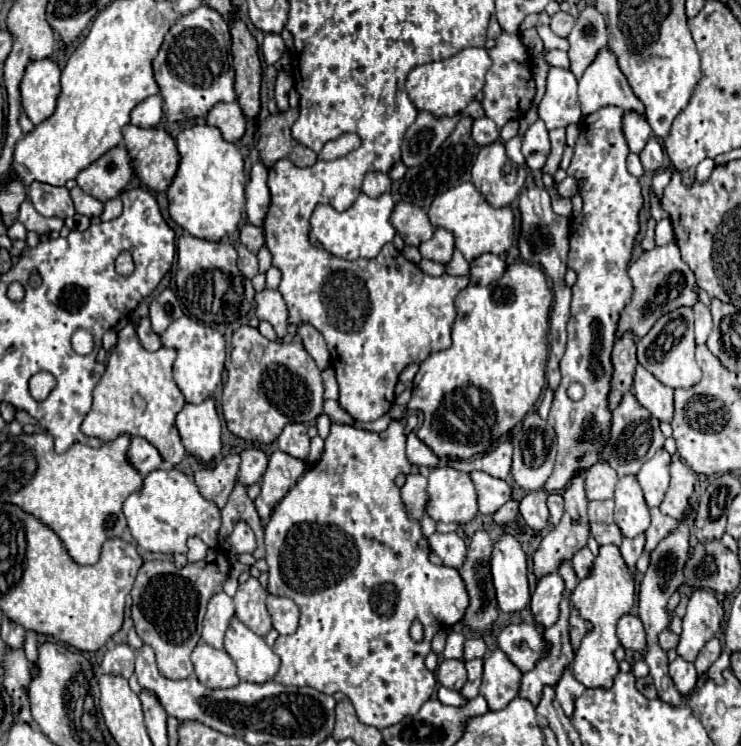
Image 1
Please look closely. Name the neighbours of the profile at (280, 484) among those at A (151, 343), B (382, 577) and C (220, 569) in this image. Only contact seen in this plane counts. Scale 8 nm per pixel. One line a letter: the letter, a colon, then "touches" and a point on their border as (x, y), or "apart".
A: apart
B: touches (284, 495)
C: apart

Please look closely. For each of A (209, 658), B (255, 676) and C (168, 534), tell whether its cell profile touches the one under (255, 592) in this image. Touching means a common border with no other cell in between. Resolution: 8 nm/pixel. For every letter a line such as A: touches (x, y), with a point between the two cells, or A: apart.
A: apart
B: touches (248, 627)
C: apart

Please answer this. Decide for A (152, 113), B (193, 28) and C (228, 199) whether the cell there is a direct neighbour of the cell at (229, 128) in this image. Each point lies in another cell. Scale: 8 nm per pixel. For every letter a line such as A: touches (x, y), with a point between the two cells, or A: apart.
A: apart
B: touches (216, 103)
C: touches (219, 131)

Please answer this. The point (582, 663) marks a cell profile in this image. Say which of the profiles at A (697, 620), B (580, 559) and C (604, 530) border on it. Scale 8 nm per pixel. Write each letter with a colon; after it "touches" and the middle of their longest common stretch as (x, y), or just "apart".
A: apart
B: touches (590, 569)
C: touches (609, 543)

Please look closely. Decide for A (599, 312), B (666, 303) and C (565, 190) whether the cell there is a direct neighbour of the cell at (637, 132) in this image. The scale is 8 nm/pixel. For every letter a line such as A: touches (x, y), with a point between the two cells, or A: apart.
A: touches (623, 132)
B: apart
C: apart

